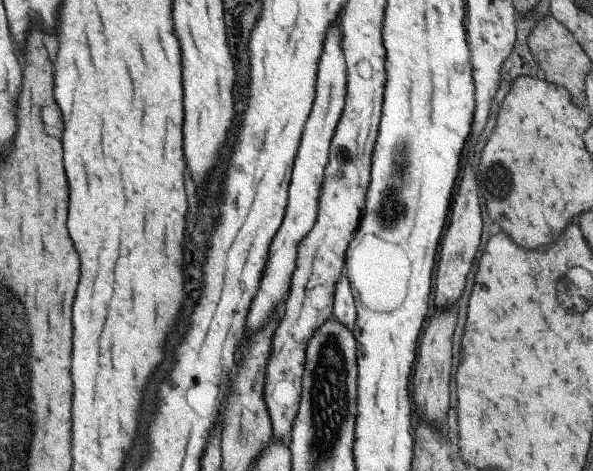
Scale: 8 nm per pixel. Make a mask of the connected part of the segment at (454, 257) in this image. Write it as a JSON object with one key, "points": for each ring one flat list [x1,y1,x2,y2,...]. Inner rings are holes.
{"points":[[465,168,463,176,459,180,459,186,457,186,453,208,449,212,449,226,439,244,439,264,435,268,435,292,433,292,435,310,443,310,459,300,461,290,465,288,465,282,467,282,471,262,473,262,477,246,479,246,481,228,483,228,481,224,483,222,481,222,481,210,479,210,479,196,475,190,473,174,469,168]]}

